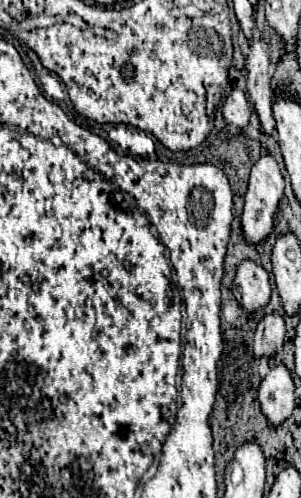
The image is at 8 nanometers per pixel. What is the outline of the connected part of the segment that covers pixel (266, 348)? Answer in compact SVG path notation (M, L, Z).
M268 314L262 318L254 332L254 354L260 358L274 358L282 352L284 344L284 318L280 314Z

